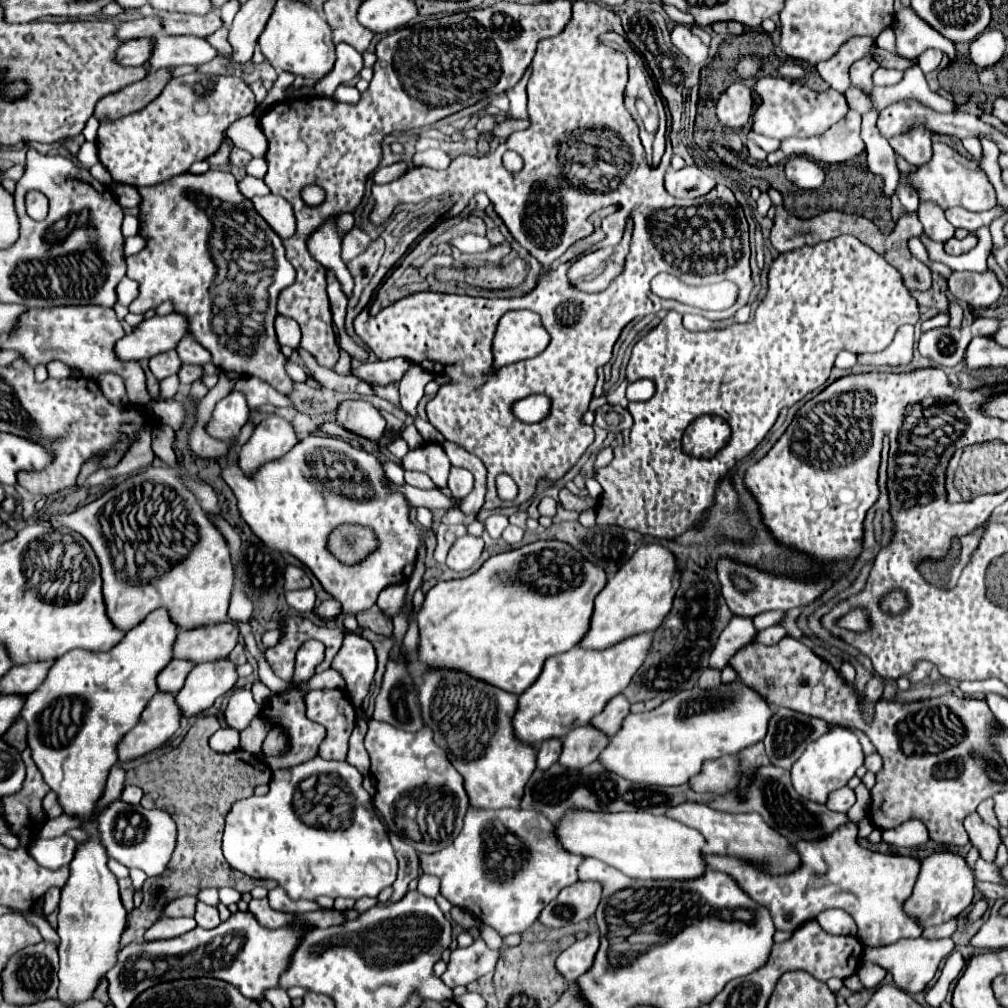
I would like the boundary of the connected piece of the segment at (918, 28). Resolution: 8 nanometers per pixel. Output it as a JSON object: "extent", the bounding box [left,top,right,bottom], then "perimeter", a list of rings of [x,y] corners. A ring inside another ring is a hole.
{"extent":[892,8,956,62],"perimeter":[[[902,8],[896,12],[892,28],[896,32],[896,48],[900,56],[918,58],[924,50],[934,48],[944,52],[950,58],[950,62],[956,60],[954,44],[948,38],[940,36],[924,20],[920,20],[910,8]]]}

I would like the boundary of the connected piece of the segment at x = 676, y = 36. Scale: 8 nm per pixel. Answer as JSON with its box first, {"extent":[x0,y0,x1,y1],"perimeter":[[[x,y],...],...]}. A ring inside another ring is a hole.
{"extent":[672,24,708,64],"perimeter":[[[676,24],[674,32],[672,32],[672,44],[694,64],[700,64],[708,58],[708,48],[700,42],[698,36],[694,36],[690,32],[688,26]]]}

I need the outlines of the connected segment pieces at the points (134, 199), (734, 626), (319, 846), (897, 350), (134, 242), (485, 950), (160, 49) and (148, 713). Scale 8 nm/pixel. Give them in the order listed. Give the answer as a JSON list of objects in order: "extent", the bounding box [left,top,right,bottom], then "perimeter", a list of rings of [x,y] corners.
[{"extent":[110,182,140,208],"perimeter":[[[116,182],[110,188],[112,188],[112,194],[116,196],[116,200],[122,208],[138,208],[140,206],[140,194],[138,194],[136,188],[126,186],[126,184],[122,186],[122,184],[116,184]]]},{"extent":[710,616,756,668],"perimeter":[[[734,616],[728,626],[724,628],[724,632],[720,634],[714,650],[712,650],[712,656],[710,656],[710,666],[716,666],[716,668],[724,668],[730,658],[748,642],[754,640],[754,634],[756,634],[756,628],[752,624],[752,618],[740,618],[740,616]]]},{"extent":[224,756,396,900],"perimeter":[[[320,756],[302,762],[298,766],[286,768],[286,770],[276,770],[272,774],[272,782],[270,782],[270,792],[266,796],[250,796],[246,800],[240,800],[232,806],[232,810],[226,816],[226,830],[224,830],[224,858],[228,860],[228,864],[252,878],[272,878],[278,882],[278,886],[282,886],[288,896],[292,900],[314,900],[318,896],[330,896],[330,898],[362,898],[362,896],[370,896],[376,898],[380,894],[382,888],[392,886],[392,882],[396,880],[396,856],[392,850],[392,844],[388,840],[388,834],[382,826],[382,822],[376,816],[374,804],[372,804],[372,796],[362,788],[362,774],[350,766],[348,762],[334,762],[334,760],[324,760]]]},{"extent":[858,324,914,366],"perimeter":[[[910,324],[902,326],[894,338],[894,342],[878,352],[878,354],[862,354],[858,356],[858,364],[864,366],[904,366],[912,362],[914,348],[914,328]]]},{"extent":[124,234,144,256],"perimeter":[[[136,234],[136,236],[130,236],[130,238],[126,238],[126,246],[124,246],[124,252],[126,252],[126,256],[132,256],[132,254],[140,252],[142,248],[144,248],[144,236]]]},{"extent":[442,938,500,988],"perimeter":[[[476,938],[468,948],[456,948],[450,954],[450,964],[442,974],[442,982],[448,988],[466,986],[480,976],[494,972],[500,958],[498,950],[490,950],[482,938]]]},{"extent":[148,32,218,72],"perimeter":[[[160,32],[154,38],[154,52],[148,60],[150,72],[166,66],[182,64],[206,64],[218,56],[218,50],[208,44],[208,40],[198,36],[168,36]]]},{"extent":[118,694,182,762],"perimeter":[[[154,694],[154,700],[140,716],[140,722],[122,738],[118,748],[120,760],[126,762],[160,748],[178,730],[180,716],[182,714],[176,704],[176,694]]]}]

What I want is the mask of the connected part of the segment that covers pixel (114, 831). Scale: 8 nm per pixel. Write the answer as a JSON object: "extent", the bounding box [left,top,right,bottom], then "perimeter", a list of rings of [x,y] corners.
{"extent":[98,800,176,876],"perimeter":[[[122,800],[110,804],[98,814],[98,832],[100,844],[106,848],[110,858],[118,860],[126,868],[138,868],[146,876],[160,876],[176,848],[176,824],[168,812],[146,810]]]}

